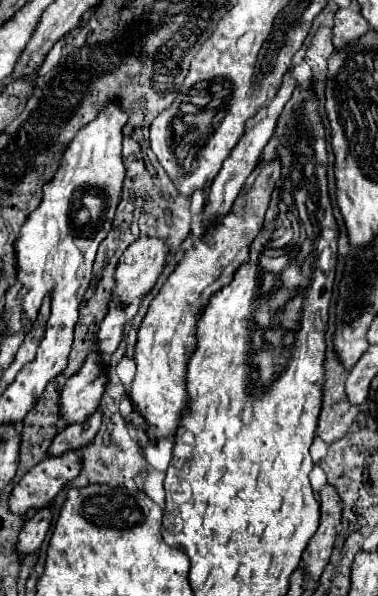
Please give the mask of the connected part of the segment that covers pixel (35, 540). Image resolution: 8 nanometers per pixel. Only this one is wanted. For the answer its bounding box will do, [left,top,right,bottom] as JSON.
[17,507,51,555]

